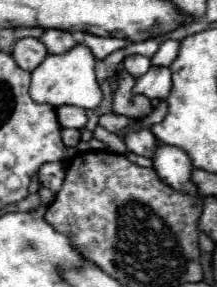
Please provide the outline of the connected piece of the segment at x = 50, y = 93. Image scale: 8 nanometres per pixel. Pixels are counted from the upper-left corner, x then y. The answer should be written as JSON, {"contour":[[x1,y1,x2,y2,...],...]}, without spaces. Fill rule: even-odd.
{"contour":[[77,44,65,54,49,54,31,74,29,94,39,104,51,104,53,108,73,104,85,110,97,108,103,100,103,92,95,78,95,58,85,44]]}

